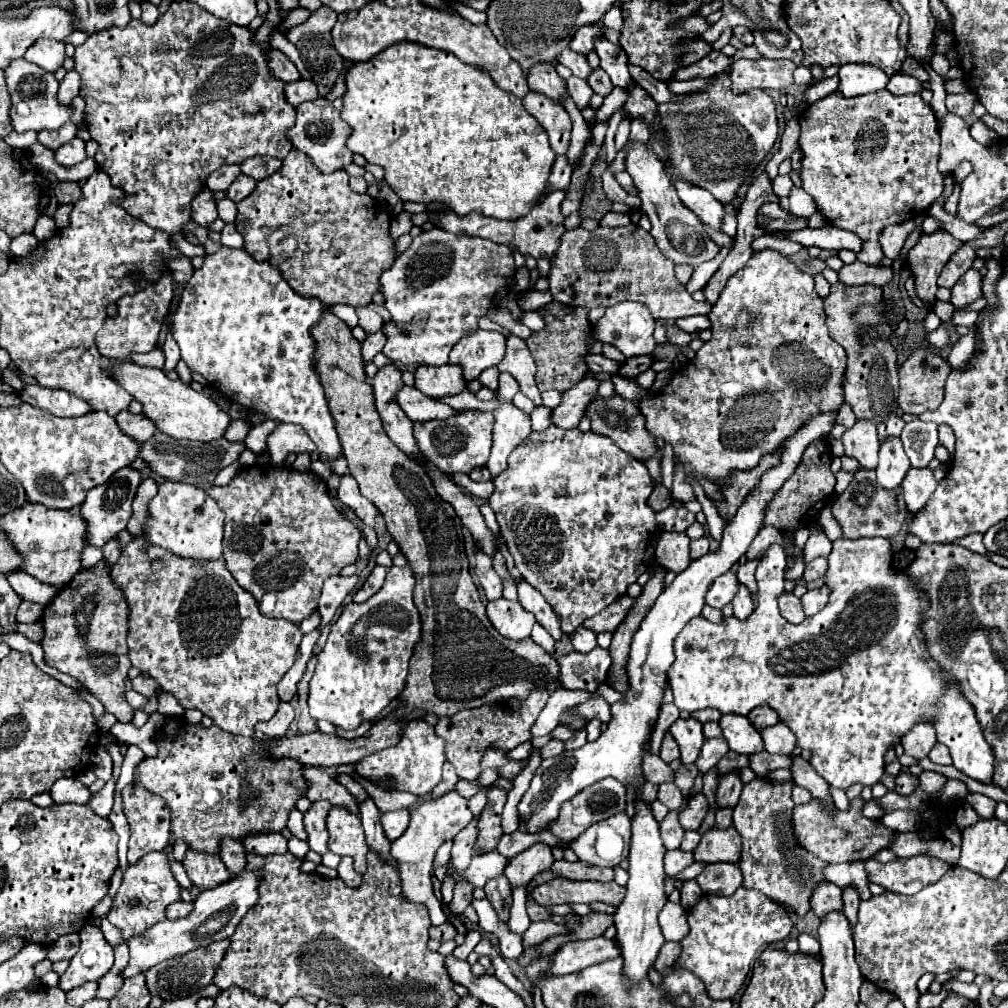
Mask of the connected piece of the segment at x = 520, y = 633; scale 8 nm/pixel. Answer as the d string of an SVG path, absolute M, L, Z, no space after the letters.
M507 598L487 602L487 616L499 634L513 640L527 638L537 622L535 616L527 612L519 602Z

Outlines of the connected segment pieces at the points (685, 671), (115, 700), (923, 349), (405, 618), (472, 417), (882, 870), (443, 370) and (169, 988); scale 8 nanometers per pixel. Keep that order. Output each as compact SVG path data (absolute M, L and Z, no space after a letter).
M879 536L877 538L859 538L859 540L839 538L839 540L833 542L833 550L831 550L831 554L827 558L829 558L829 572L825 574L825 586L831 588L829 604L821 612L817 612L813 618L805 618L801 624L791 624L779 614L777 598L784 592L786 579L785 552L781 552L777 546L769 548L769 554L759 560L759 566L755 570L755 578L757 578L757 608L753 610L753 614L747 620L739 620L735 616L723 618L723 622L719 622L719 624L709 622L703 616L697 616L697 618L689 620L687 626L679 632L679 636L675 640L675 662L673 662L673 668L669 670L669 684L671 684L673 696L675 696L675 706L679 710L685 710L685 712L695 712L695 710L703 710L703 708L717 708L723 714L733 712L733 714L747 716L753 708L757 708L761 704L767 704L769 708L773 708L779 714L779 722L783 722L795 734L797 746L801 750L809 750L811 752L811 760L809 762L815 768L815 772L819 776L823 776L833 788L839 788L839 790L849 790L853 784L875 786L881 780L883 770L885 770L885 762L883 762L885 752L889 748L895 748L895 744L899 744L901 738L915 724L931 722L935 726L939 742L949 748L951 758L953 758L953 766L959 772L963 772L965 776L989 784L991 782L991 774L993 774L993 754L991 754L989 744L983 738L983 730L981 730L979 720L975 716L975 708L971 706L971 702L959 690L957 680L953 680L951 676L945 676L945 670L931 658L925 634L921 630L923 614L931 606L929 598L927 598L927 592L923 588L919 588L915 578L909 576L907 572L895 572L895 568L893 568L893 552L891 552L891 544L889 544L887 538L879 538Z
M101 560L99 564L79 570L73 580L69 582L67 590L61 590L47 606L43 612L43 630L45 636L41 640L41 646L45 650L45 660L59 672L71 674L77 678L81 684L89 688L89 692L101 700L107 712L115 714L119 722L131 722L133 718L133 708L125 700L125 680L127 672L131 668L129 660L129 646L127 646L127 636L129 636L129 604L125 600L123 590L113 582L111 576L111 566Z
M919 344L899 370L899 408L907 414L923 414L935 410L943 400L943 386L951 372L951 364L929 344Z
M391 566L385 584L377 594L373 594L361 604L351 602L343 606L341 616L331 626L323 650L317 654L317 668L309 682L309 712L313 720L329 720L331 724L343 730L355 730L363 722L377 718L383 712L383 708L389 706L389 702L403 690L409 672L409 656L421 636L419 612L413 604L413 586L415 578L411 568Z
M465 410L461 416L453 416L453 420L443 422L425 422L413 426L413 436L417 440L419 452L423 458L443 470L445 474L465 472L469 474L475 466L485 466L491 450L491 434L493 434L493 414L491 412L473 412Z
M929 854L897 858L887 864L881 864L877 860L865 862L869 882L899 894L917 894L923 886L937 882L949 870L949 866L951 864Z
M459 364L419 366L415 370L415 388L429 398L455 396L467 388L463 368Z
M225 938L225 940L213 942L209 946L197 948L193 952L187 952L183 956L175 956L171 960L165 960L165 962L153 966L149 972L145 972L149 992L157 994L163 1000L177 1000L177 998L189 996L189 992L195 992L195 990L201 990L201 988L213 984L215 970L219 968L219 964L221 964L225 952L229 950L229 946L231 946L231 942L229 942L229 938Z

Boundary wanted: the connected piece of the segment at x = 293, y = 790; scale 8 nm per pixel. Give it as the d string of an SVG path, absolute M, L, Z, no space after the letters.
M177 720L177 736L169 738L165 730L157 734L157 756L145 756L137 764L135 782L167 802L171 810L171 842L183 838L195 852L219 854L225 836L241 842L247 834L281 832L287 826L287 818L295 808L295 802L307 794L307 782L303 776L305 766L301 766L297 758L269 756L267 748L275 740L279 738L257 738L255 734L239 736L223 732L215 724L205 728L201 722L187 724L185 720Z

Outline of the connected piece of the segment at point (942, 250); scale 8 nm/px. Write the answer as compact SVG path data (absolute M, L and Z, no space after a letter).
M937 230L933 234L923 234L909 250L907 262L915 280L915 294L923 304L927 304L929 310L935 304L939 272L961 246L963 242L953 238L949 232Z

